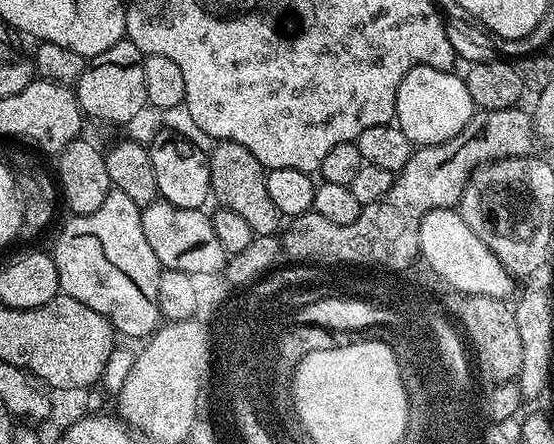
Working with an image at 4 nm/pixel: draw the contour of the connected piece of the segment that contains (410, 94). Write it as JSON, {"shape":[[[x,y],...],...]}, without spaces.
{"shape":[[[418,65],[409,71],[409,75],[405,75],[405,79],[401,79],[395,104],[395,121],[416,146],[436,145],[456,137],[476,111],[466,80],[445,69]]]}

